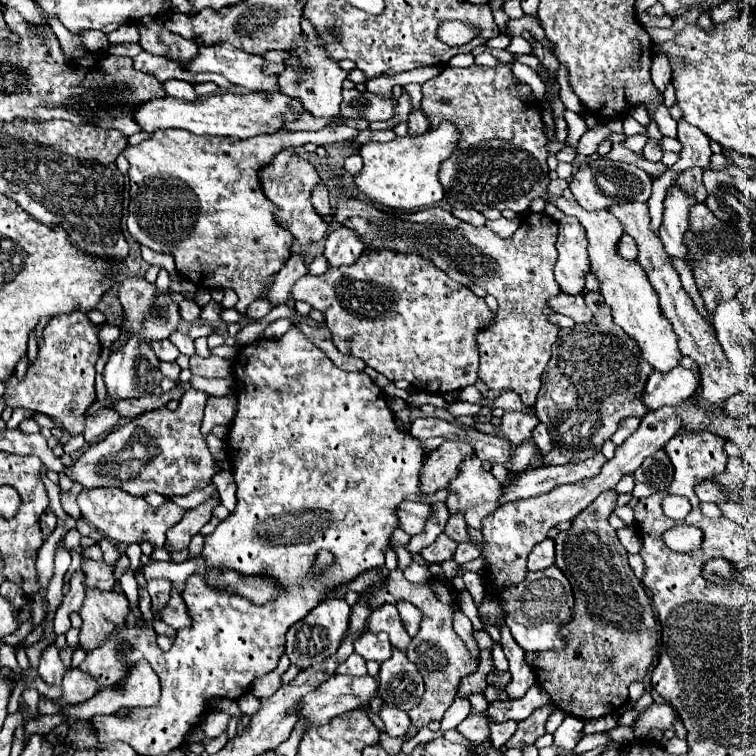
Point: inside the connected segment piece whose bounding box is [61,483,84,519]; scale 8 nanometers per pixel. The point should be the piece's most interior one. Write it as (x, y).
(69, 499)

